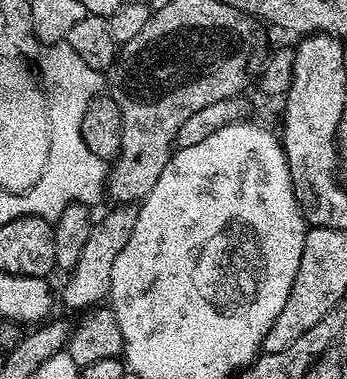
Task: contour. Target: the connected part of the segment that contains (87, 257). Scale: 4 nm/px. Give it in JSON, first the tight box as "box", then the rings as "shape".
{"box":[60,205,137,312],"shape":[[[114,205],[111,208],[102,220],[98,219],[93,224],[87,244],[80,253],[80,259],[76,261],[74,269],[65,276],[66,288],[62,291],[62,299],[60,295],[60,303],[71,307],[74,311],[81,312],[83,309],[93,308],[109,296],[112,264],[116,262],[116,257],[120,257],[120,249],[128,245],[128,237],[132,237],[132,229],[136,229],[137,206]]]}

